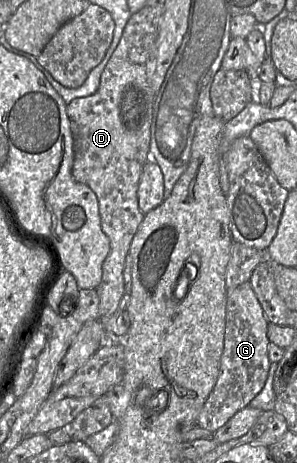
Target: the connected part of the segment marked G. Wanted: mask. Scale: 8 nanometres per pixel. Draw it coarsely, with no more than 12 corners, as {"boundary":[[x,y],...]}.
{"boundary":[[249,281],[227,291],[220,374],[196,420],[214,433],[272,364]]}

